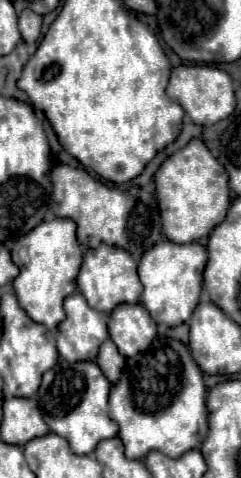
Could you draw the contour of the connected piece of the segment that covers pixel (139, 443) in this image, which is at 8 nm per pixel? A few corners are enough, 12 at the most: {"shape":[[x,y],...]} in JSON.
{"shape":[[182,342],[128,358],[110,392],[126,456],[176,458],[208,434]]}

